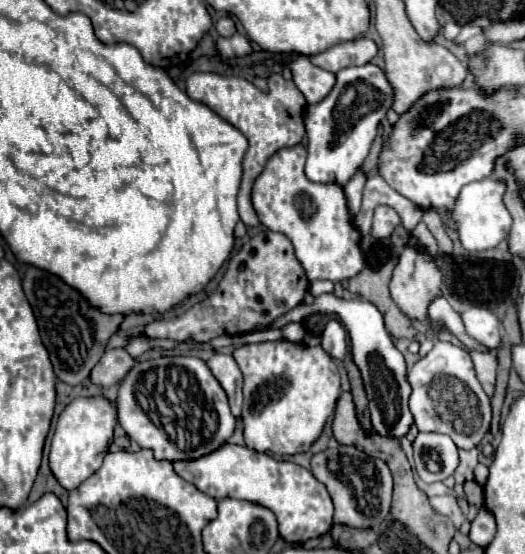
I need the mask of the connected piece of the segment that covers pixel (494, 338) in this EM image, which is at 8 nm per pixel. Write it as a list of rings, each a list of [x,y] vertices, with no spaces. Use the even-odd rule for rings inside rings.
[[[469,307],[461,313],[465,331],[469,337],[489,349],[497,349],[501,343],[501,321],[485,307]]]

